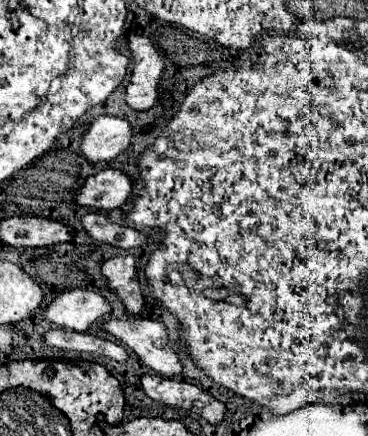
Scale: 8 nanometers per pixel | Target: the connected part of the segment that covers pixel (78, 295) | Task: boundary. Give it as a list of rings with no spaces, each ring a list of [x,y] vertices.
[[[72,289],[60,293],[44,311],[44,317],[56,325],[74,331],[88,331],[102,317],[112,313],[112,303],[100,293],[86,289]]]

